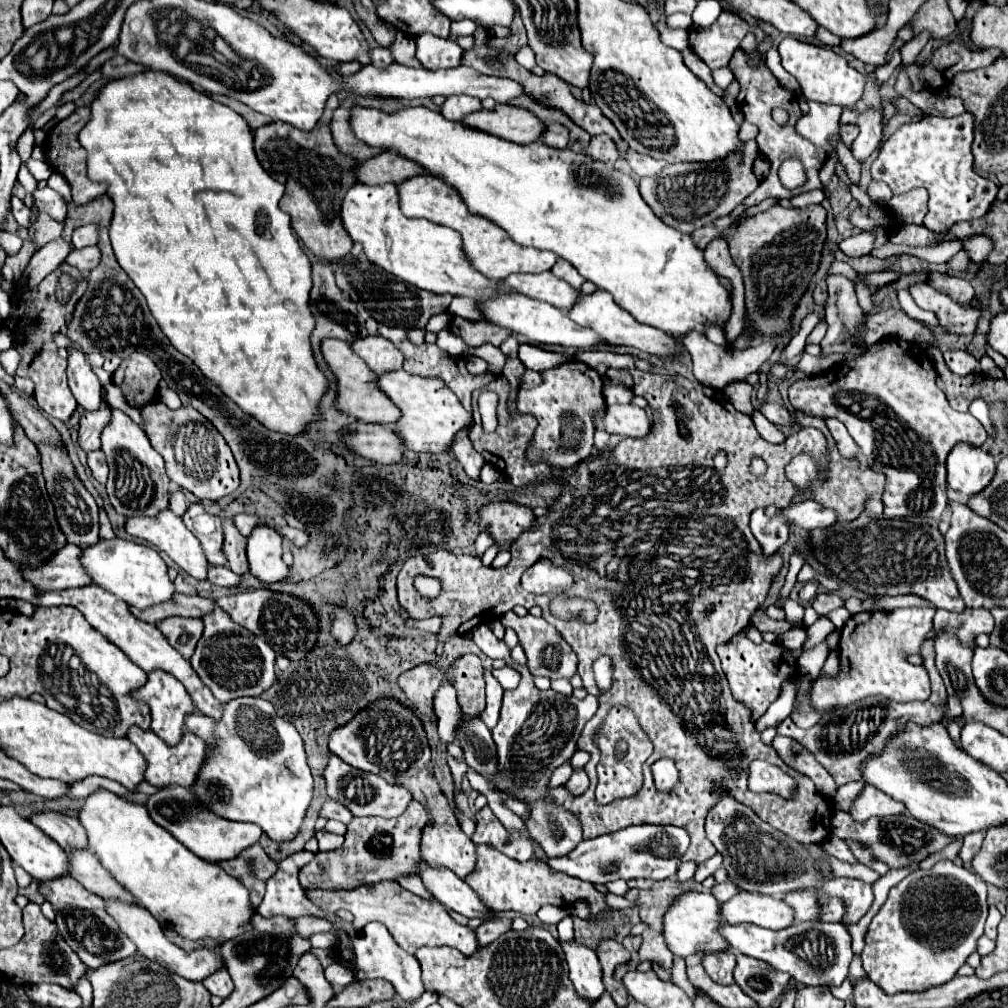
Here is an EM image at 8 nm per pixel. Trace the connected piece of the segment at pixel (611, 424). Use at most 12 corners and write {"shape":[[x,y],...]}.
{"shape":[[609,405],[597,423],[609,433],[643,439],[651,433],[645,409]]}

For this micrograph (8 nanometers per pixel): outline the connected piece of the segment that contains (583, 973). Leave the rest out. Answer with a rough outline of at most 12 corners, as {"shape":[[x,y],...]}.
{"shape":[[563,943],[569,979],[581,999],[595,1003],[605,991],[597,953]]}

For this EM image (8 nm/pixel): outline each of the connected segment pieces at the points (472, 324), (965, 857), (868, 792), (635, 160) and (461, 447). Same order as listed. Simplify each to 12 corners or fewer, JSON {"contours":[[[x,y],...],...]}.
{"contours":[[[453,319],[451,331],[471,347],[499,347],[511,335],[487,321]],[[983,833],[965,835],[959,859],[969,863],[983,843]],[[867,785],[851,815],[857,821],[903,815],[907,807]],[[625,151],[629,161],[639,177],[657,175],[665,165],[655,161],[649,155]],[[467,435],[451,451],[471,479],[487,461],[473,449]]]}

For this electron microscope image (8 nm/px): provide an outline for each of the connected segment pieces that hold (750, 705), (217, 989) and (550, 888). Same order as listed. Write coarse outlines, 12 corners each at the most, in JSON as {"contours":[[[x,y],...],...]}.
{"contours":[[[781,643],[717,647],[735,701],[757,721],[797,673]],[[227,969],[203,981],[211,995],[227,999],[233,991]],[[477,847],[465,878],[495,911],[535,915],[581,899],[595,921],[609,909],[595,885],[547,875]]]}

